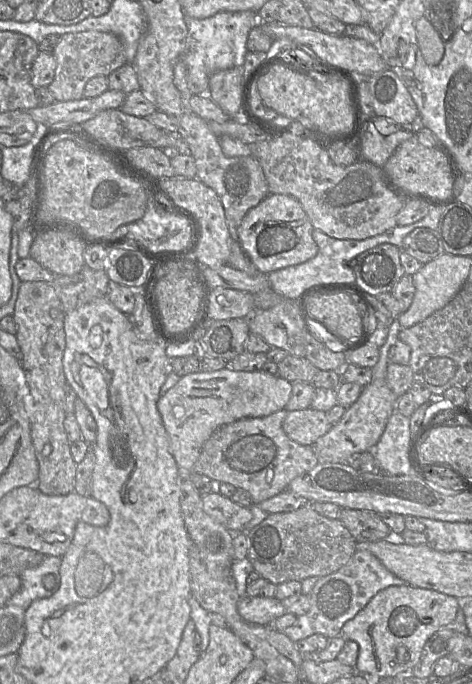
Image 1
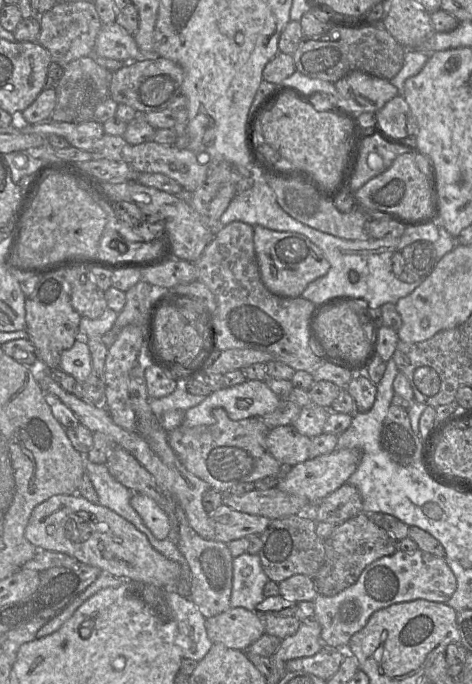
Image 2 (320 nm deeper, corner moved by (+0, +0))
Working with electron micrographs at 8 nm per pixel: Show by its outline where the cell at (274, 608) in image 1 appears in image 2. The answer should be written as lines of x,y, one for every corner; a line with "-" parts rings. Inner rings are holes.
243,607
229,608
205,622
209,639
226,647
245,651
265,633
263,619

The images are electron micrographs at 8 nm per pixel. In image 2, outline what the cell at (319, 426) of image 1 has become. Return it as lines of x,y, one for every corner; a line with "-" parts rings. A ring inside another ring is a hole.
293,425
270,429
266,438
269,453
283,467
293,467
310,459
311,442
311,438
299,433

